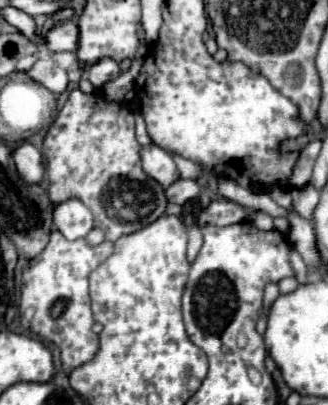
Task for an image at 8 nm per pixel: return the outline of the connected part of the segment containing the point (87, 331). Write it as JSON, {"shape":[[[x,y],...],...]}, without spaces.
{"shape":[[[53,230],[47,248],[31,260],[23,272],[19,304],[21,326],[59,346],[63,368],[67,374],[89,362],[99,352],[99,336],[91,330],[95,320],[91,314],[87,276],[111,252],[113,244],[107,240],[99,246],[87,246],[85,240],[69,242],[59,230]]]}

